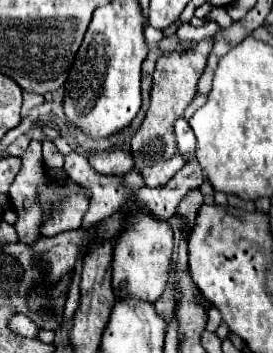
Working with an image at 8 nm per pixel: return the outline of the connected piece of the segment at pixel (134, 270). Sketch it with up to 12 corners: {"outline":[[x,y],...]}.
{"outline":[[143,217],[113,249],[113,293],[157,301],[173,229]]}

